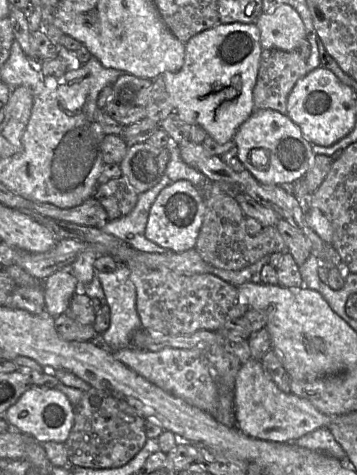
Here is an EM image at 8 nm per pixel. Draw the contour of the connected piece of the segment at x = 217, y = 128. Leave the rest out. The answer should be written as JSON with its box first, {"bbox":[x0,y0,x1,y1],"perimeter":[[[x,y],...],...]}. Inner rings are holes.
{"bbox":[164,23,262,145],"perimeter":[[[256,23],[222,24],[200,32],[185,43],[185,58],[177,72],[164,72],[165,82],[173,111],[186,123],[202,127],[207,135],[222,145],[232,140],[237,129],[254,112],[253,89],[256,84],[262,47]]]}

